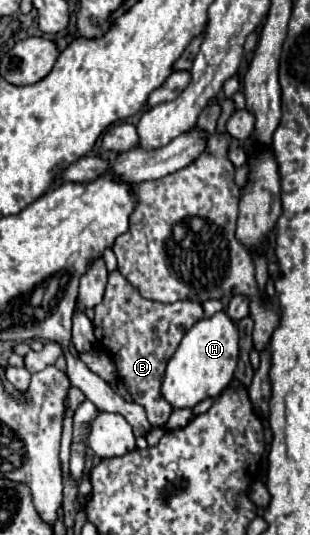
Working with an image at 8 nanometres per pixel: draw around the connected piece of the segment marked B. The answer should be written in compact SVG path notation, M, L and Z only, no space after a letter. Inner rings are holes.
M119 270L109 274L103 302L95 306L95 320L93 320L95 338L99 346L111 350L111 358L119 370L119 380L129 388L133 400L145 408L147 420L153 426L165 426L173 412L169 402L161 398L161 380L165 374L165 366L175 354L185 332L201 318L203 318L203 308L199 302L183 300L173 304L161 304L161 302L145 300L119 274ZM117 330L123 330L127 338L125 342L119 342L119 338L115 336Z

